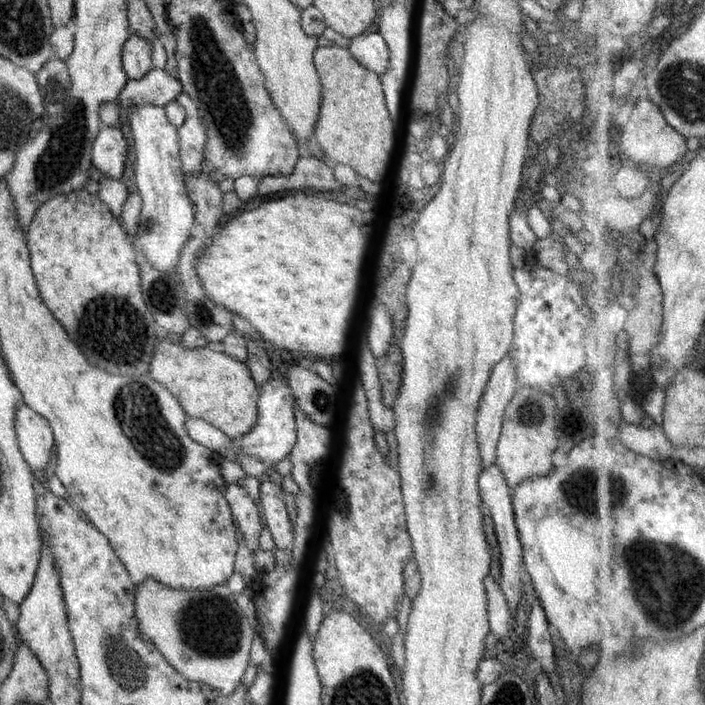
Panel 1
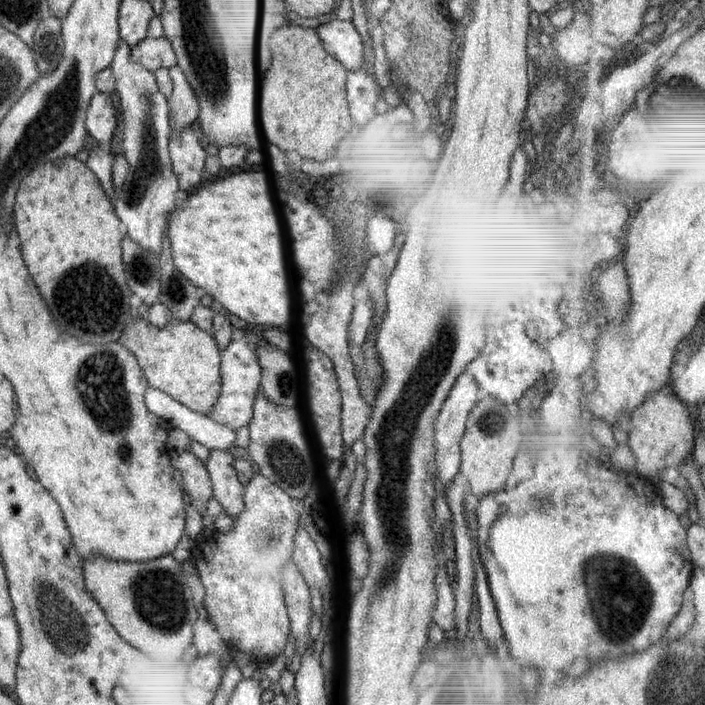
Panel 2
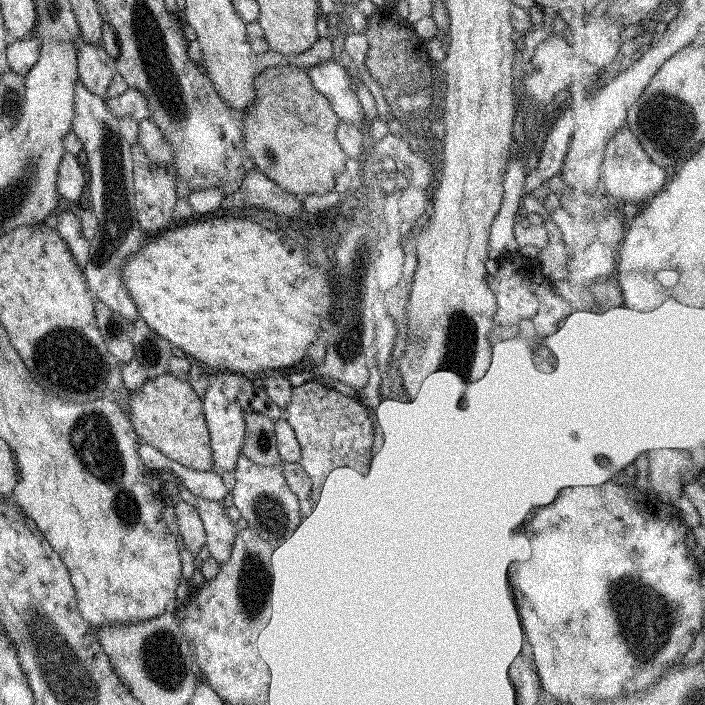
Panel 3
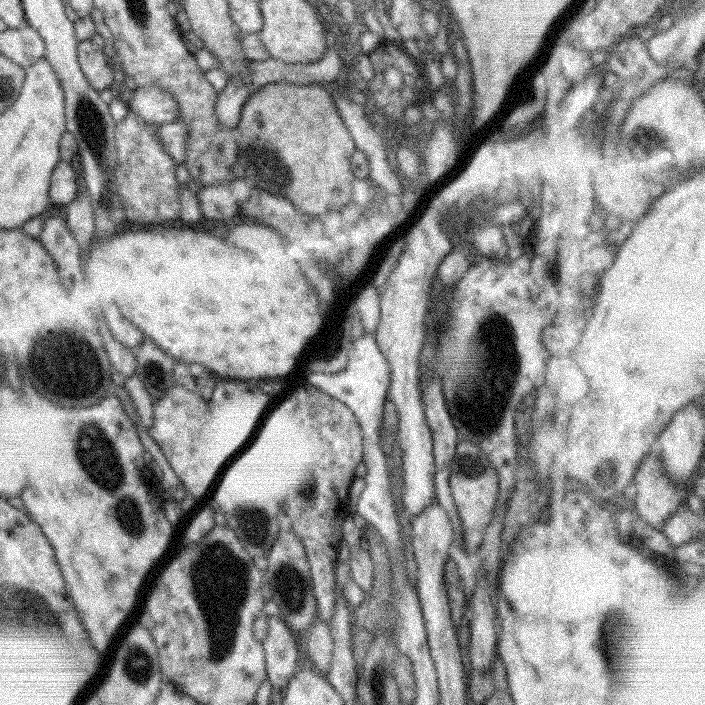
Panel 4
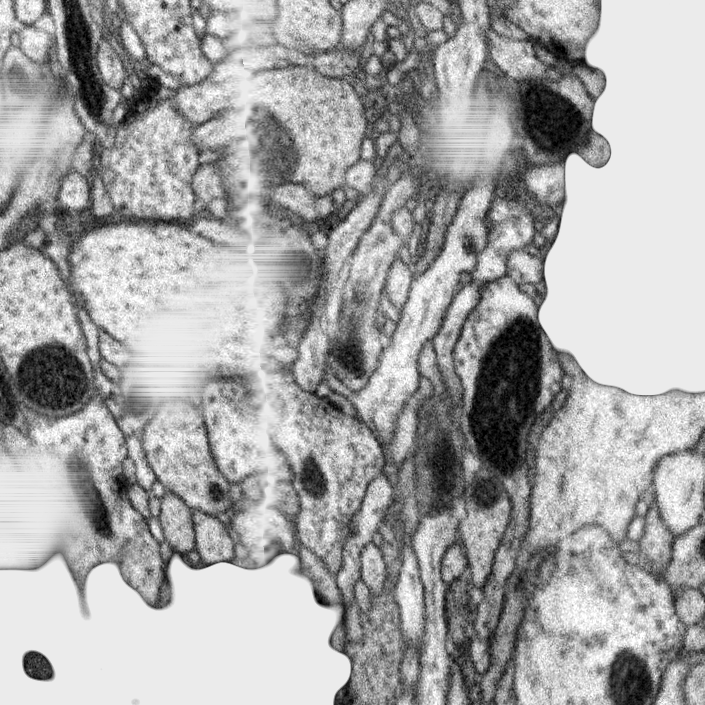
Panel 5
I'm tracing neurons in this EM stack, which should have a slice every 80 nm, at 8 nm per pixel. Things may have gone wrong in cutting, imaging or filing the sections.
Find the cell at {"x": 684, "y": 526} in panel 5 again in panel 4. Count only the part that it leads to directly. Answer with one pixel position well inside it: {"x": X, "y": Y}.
{"x": 684, "y": 446}

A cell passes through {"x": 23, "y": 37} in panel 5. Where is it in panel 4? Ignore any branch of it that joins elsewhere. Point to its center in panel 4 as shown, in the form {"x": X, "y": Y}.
{"x": 25, "y": 47}

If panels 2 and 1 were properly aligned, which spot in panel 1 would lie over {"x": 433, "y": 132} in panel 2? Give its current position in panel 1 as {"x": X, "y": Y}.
{"x": 437, "y": 132}

